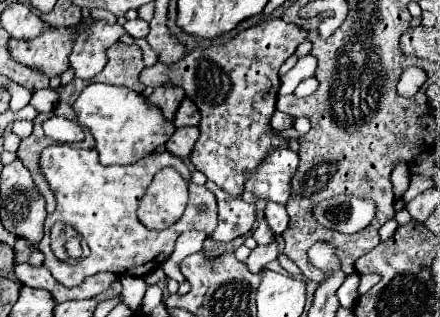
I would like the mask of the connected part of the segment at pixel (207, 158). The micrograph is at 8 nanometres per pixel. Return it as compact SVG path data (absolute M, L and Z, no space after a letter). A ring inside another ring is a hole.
M266 20L240 32L226 44L198 48L186 56L186 98L190 98L202 114L202 134L190 154L190 162L196 170L206 174L208 180L216 182L230 196L240 198L244 192L244 180L256 172L260 160L268 156L270 148L288 148L288 138L276 136L270 126L270 118L276 110L278 100L278 70L288 56L294 54L298 44L304 42L304 30L284 20Z

